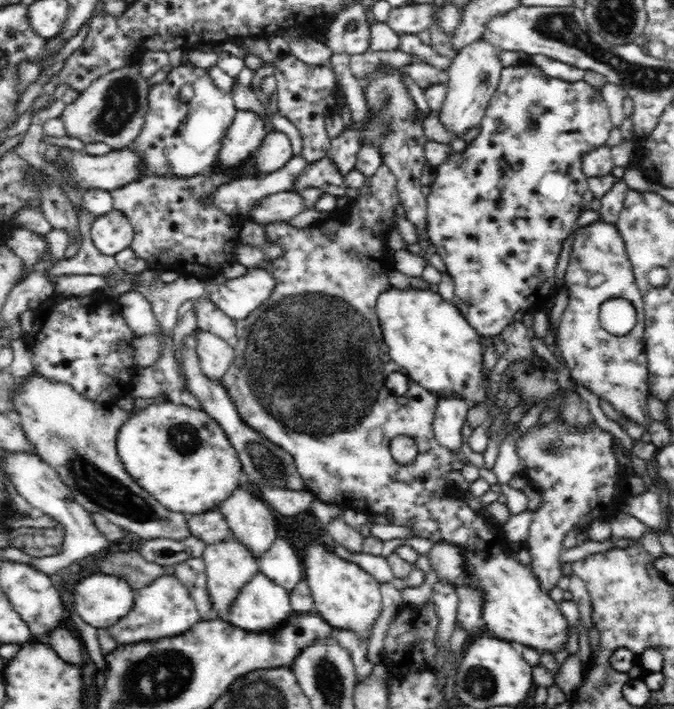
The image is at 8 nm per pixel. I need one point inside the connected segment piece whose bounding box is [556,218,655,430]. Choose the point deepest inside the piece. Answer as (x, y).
(614, 368)

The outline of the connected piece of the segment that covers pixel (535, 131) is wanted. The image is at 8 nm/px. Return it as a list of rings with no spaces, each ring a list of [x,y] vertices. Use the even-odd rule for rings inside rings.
[[[530,61],[529,65],[511,65],[503,70],[500,82],[486,104],[484,115],[481,116],[480,132],[472,142],[466,143],[464,150],[454,150],[450,145],[448,158],[439,166],[435,166],[434,182],[427,194],[428,202],[428,235],[430,242],[437,249],[437,254],[446,263],[447,273],[455,285],[454,303],[459,311],[471,323],[472,328],[482,337],[494,337],[500,334],[514,319],[517,311],[538,311],[545,308],[548,300],[558,292],[556,287],[555,269],[559,253],[565,239],[578,228],[575,223],[582,212],[582,194],[588,190],[589,177],[583,171],[582,157],[596,148],[606,145],[610,138],[610,130],[615,126],[612,122],[609,106],[603,99],[600,89],[593,87],[584,79],[568,82],[562,78],[553,78]]]

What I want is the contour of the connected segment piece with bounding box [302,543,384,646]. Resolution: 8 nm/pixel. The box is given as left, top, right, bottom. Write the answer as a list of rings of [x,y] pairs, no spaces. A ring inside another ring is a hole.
[[[324,543],[308,545],[304,550],[305,576],[316,605],[316,614],[329,628],[348,631],[368,645],[376,620],[382,616],[380,583],[360,565],[336,556]]]

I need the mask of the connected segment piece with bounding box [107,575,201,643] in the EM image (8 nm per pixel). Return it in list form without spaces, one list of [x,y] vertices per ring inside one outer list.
[[[162,575],[138,590],[132,610],[116,624],[108,627],[109,634],[117,643],[152,641],[176,636],[200,622],[201,615],[186,588],[172,575]]]

